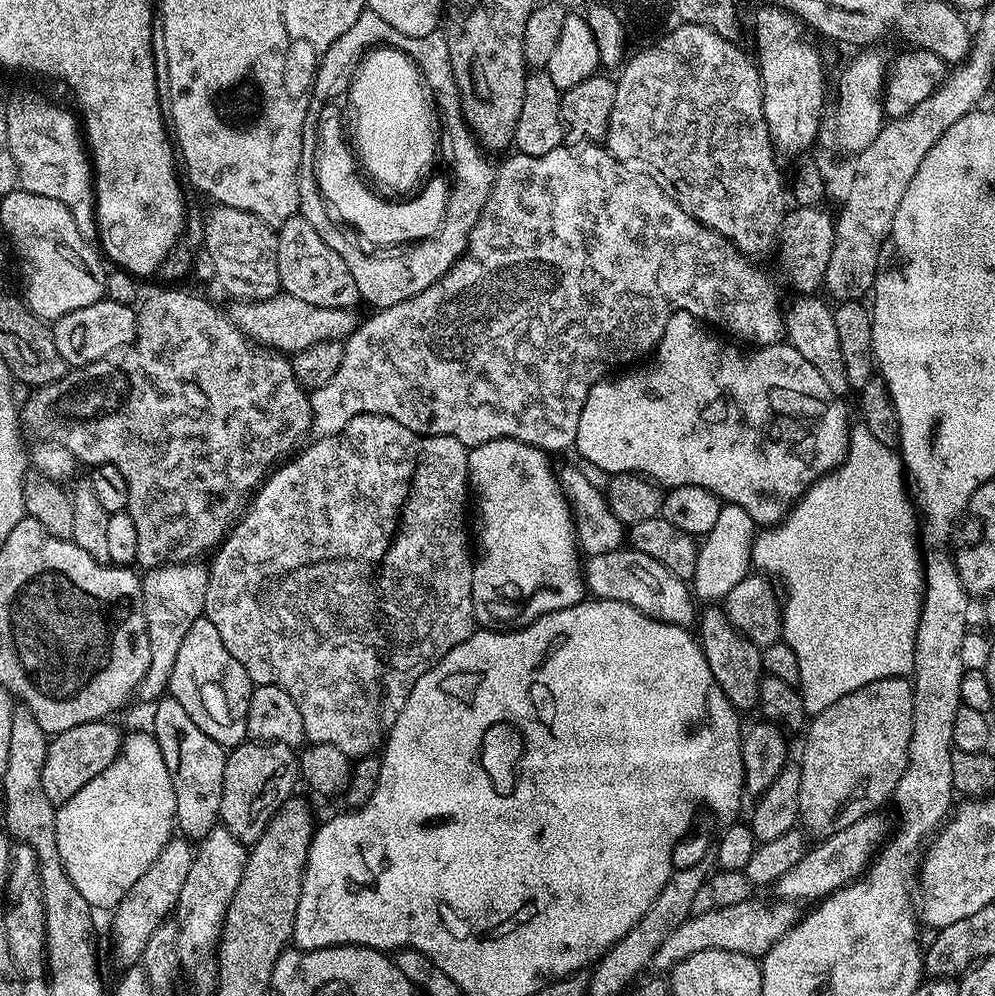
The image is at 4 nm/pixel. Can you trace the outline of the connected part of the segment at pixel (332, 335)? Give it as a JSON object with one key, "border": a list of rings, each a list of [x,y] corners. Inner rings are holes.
{"border":[[[277,294],[265,300],[241,300],[233,305],[233,308],[230,308],[232,321],[246,335],[266,348],[285,354],[306,350],[306,346],[314,346],[314,342],[343,342],[358,323],[358,316],[355,316],[357,313],[353,309],[310,306],[310,302],[302,302],[302,298],[287,294]]]}

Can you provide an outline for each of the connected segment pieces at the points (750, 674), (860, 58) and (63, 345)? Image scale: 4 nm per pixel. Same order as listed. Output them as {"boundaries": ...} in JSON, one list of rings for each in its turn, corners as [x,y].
{"boundaries":[[[[723,607],[708,608],[699,613],[698,639],[700,649],[706,654],[706,662],[710,662],[710,674],[714,674],[714,682],[722,686],[722,694],[737,710],[743,708],[755,709],[760,703],[760,680],[766,675],[764,657],[761,649],[750,642],[740,631],[728,621],[728,615]]],[[[864,48],[852,57],[841,70],[836,84],[836,96],[825,107],[820,119],[817,145],[834,154],[855,156],[870,146],[881,132],[886,117],[884,114],[884,82],[887,77],[888,62],[874,48]]],[[[107,298],[82,306],[82,310],[74,310],[51,325],[54,346],[58,346],[58,354],[62,354],[72,368],[93,364],[98,358],[110,354],[110,350],[123,348],[136,339],[136,314],[133,305],[119,305]]]]}

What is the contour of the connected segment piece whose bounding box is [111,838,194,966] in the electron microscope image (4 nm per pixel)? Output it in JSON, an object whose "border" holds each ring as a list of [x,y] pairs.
{"border":[[[187,839],[165,840],[162,854],[158,854],[148,869],[140,873],[138,882],[126,890],[122,902],[111,913],[112,952],[118,963],[123,966],[135,965],[143,957],[150,934],[154,934],[161,922],[175,913],[182,882],[186,882],[186,873],[190,871],[193,851],[193,845]]]}

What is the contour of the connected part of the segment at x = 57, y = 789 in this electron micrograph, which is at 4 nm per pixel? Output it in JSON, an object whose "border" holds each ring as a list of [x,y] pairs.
{"border":[[[107,719],[82,722],[82,726],[62,730],[62,734],[49,739],[46,762],[42,765],[42,790],[45,792],[46,798],[50,798],[52,804],[59,806],[70,802],[70,798],[74,798],[74,794],[78,794],[78,790],[82,790],[82,786],[86,786],[86,782],[90,782],[90,778],[98,778],[102,774],[102,770],[106,770],[106,766],[110,766],[110,762],[114,762],[114,758],[118,758],[122,732],[108,723],[112,722]]]}

